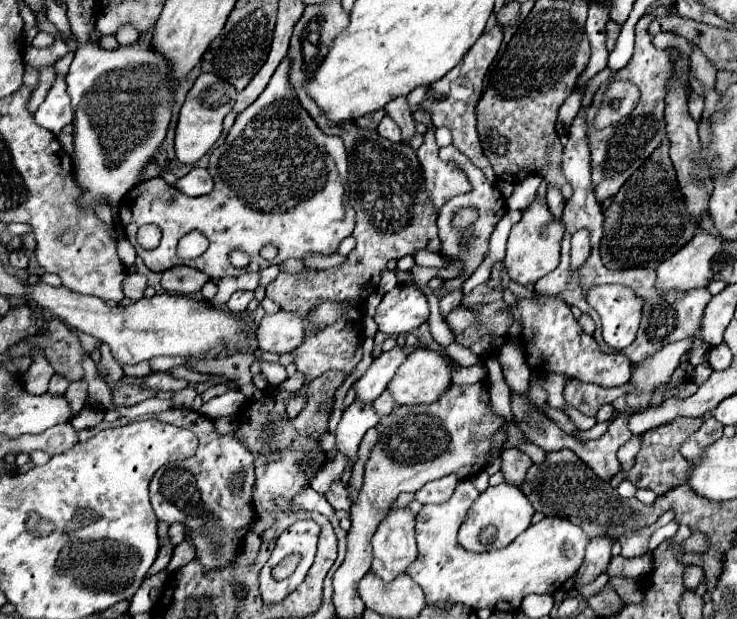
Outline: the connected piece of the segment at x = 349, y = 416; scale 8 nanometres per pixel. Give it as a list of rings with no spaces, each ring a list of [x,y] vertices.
[[[355,399],[345,411],[337,425],[337,451],[357,459],[357,447],[369,427],[375,427],[381,421],[381,415],[373,409],[371,403]]]

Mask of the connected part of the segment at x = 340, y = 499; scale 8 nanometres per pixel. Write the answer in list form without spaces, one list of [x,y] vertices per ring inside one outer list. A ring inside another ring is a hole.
[[[333,483],[331,491],[329,491],[325,497],[327,497],[327,501],[329,501],[337,511],[339,511],[339,509],[343,509],[343,511],[349,511],[349,509],[351,509],[351,501],[349,501],[349,497],[347,497],[347,491],[345,491],[343,483]]]

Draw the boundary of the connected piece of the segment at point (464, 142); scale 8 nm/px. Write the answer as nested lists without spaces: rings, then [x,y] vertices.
[[[495,25],[489,33],[483,33],[481,39],[459,61],[459,65],[455,65],[443,79],[439,79],[437,83],[433,83],[429,87],[427,97],[419,105],[421,109],[431,111],[431,123],[435,127],[445,125],[447,129],[451,129],[451,133],[453,133],[453,145],[459,147],[459,151],[463,155],[467,155],[469,161],[473,165],[477,165],[485,173],[485,177],[489,181],[493,181],[493,183],[497,183],[497,177],[495,177],[495,173],[491,169],[489,159],[483,155],[483,149],[481,149],[481,143],[479,143],[479,135],[477,135],[477,129],[475,129],[475,105],[477,105],[477,101],[481,97],[483,77],[485,77],[489,65],[493,63],[497,51],[499,51],[501,39],[503,39],[503,29],[499,25]]]

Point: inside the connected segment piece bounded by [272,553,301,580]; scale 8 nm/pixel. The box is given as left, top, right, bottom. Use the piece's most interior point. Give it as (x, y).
(288, 565)

